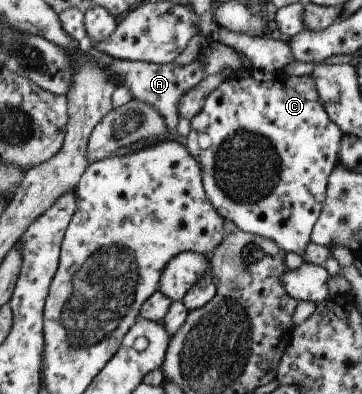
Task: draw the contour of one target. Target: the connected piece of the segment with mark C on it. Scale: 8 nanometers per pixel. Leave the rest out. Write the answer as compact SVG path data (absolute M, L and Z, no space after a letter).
M241 69L237 73L232 73L226 77L205 97L205 103L203 103L201 111L190 119L190 131L186 136L185 147L189 155L192 155L200 165L203 193L219 217L233 222L235 227L244 232L274 241L277 247L285 253L296 253L301 256L305 251L305 247L307 247L307 243L310 242L313 224L317 221L319 213L321 213L327 177L331 175L331 171L333 171L333 167L337 162L337 151L339 151L341 137L343 137L342 131L333 121L329 121L323 105L319 103L312 75L288 76L285 75L282 69L274 70L273 72Z

